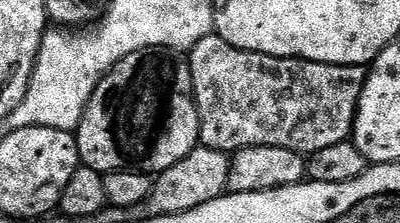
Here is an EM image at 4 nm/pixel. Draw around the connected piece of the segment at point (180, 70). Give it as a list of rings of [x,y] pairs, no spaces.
[[[146,48],[143,52],[133,52],[123,57],[97,83],[75,135],[81,164],[102,174],[160,174],[175,166],[175,162],[187,158],[187,154],[198,147],[201,138],[201,119],[197,113],[197,99],[193,96],[193,79],[188,59],[168,48]]]

